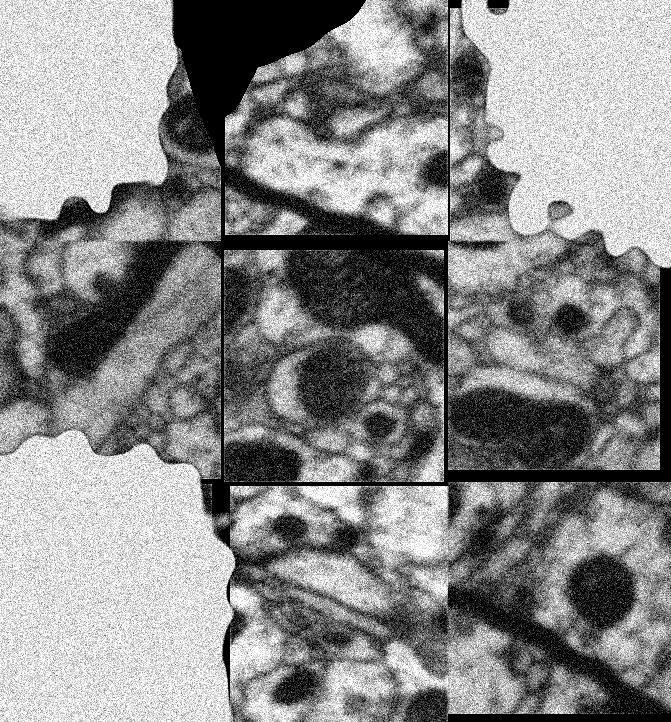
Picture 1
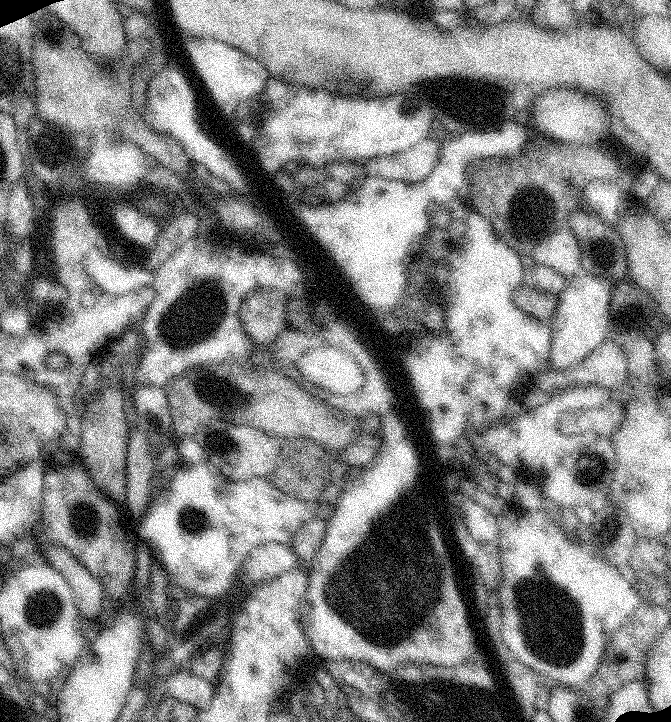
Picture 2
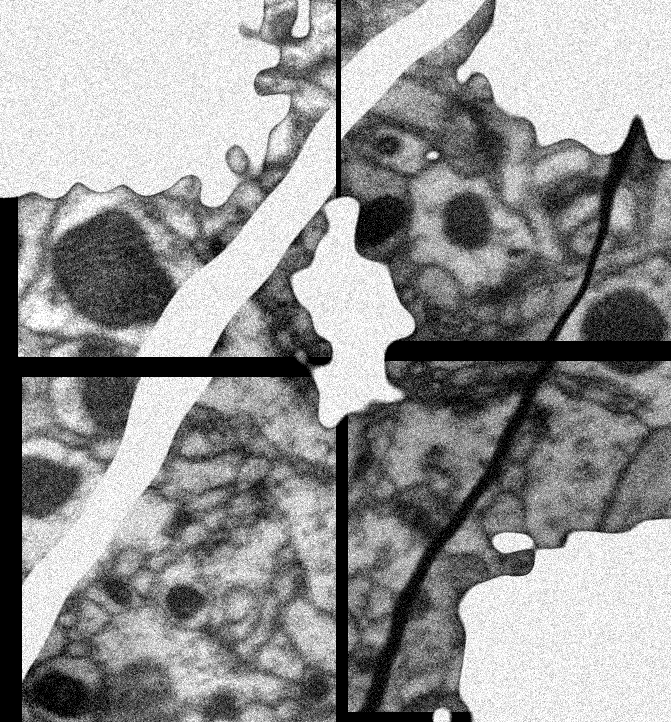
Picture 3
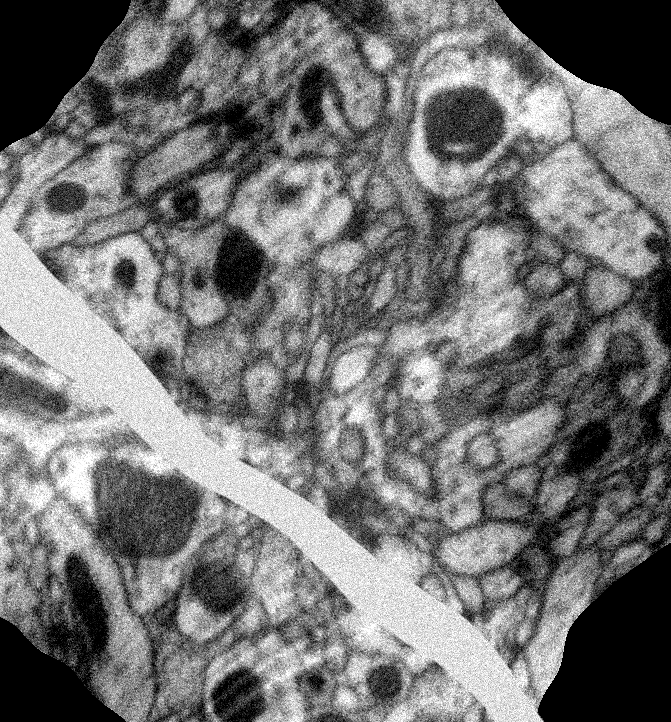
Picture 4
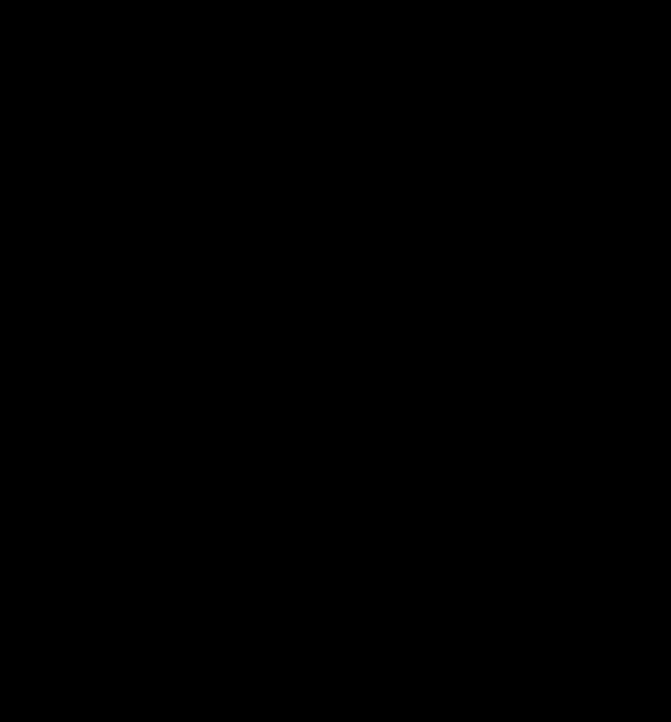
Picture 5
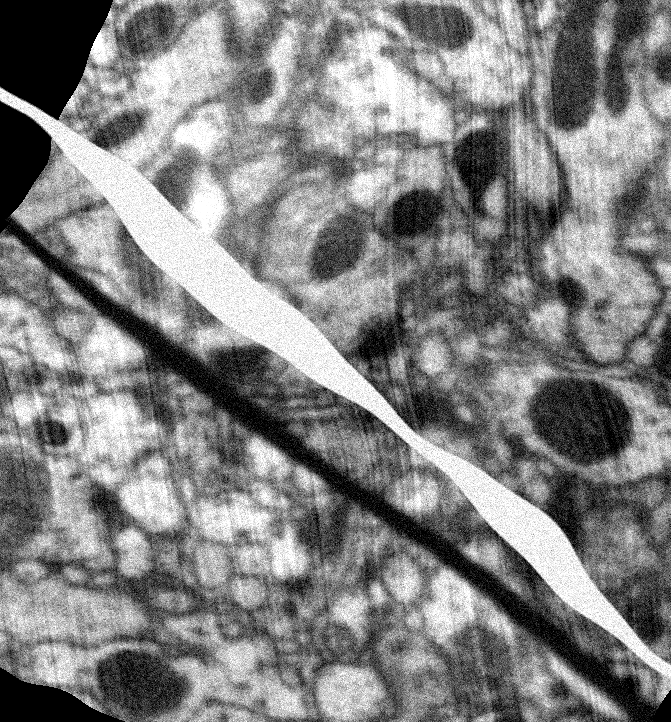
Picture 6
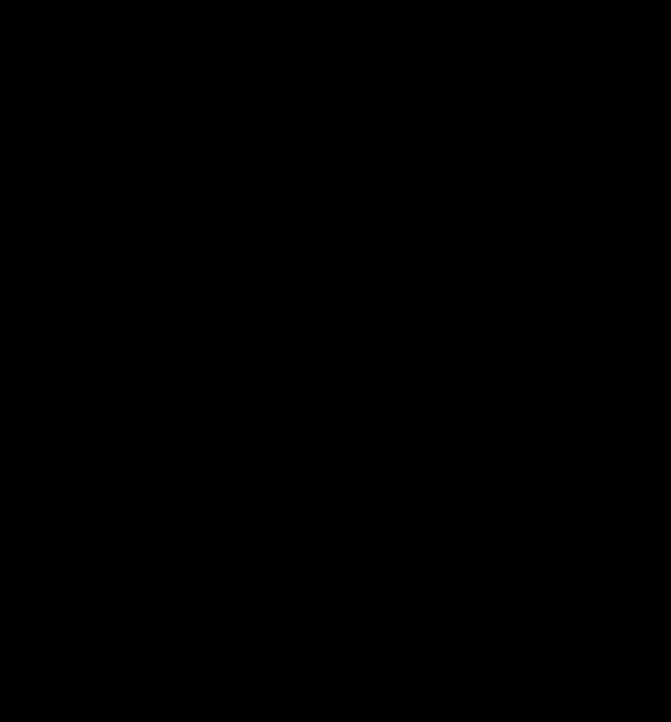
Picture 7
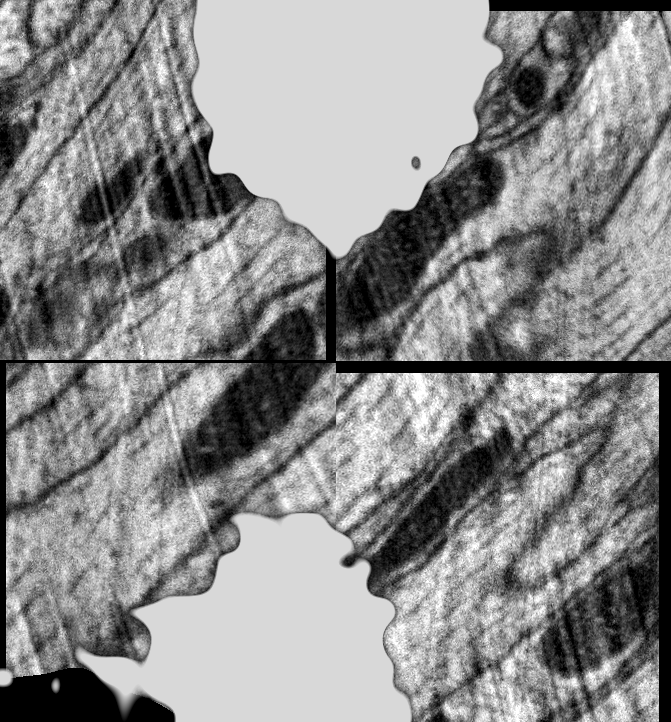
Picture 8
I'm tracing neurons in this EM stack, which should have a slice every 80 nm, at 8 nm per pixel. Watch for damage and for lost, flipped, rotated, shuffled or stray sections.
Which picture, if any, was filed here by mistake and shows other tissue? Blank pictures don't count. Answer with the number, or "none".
8

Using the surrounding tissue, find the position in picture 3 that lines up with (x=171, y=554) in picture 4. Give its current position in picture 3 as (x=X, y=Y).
(x=93, y=315)

